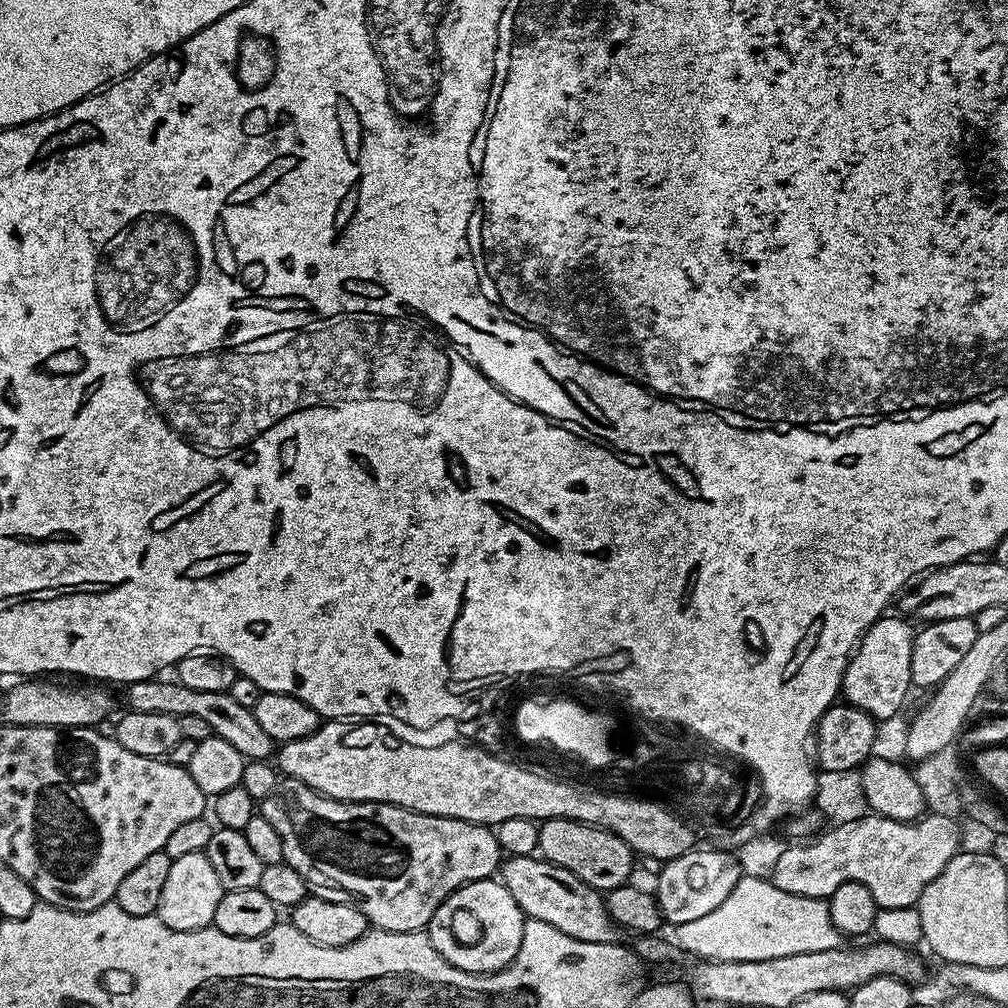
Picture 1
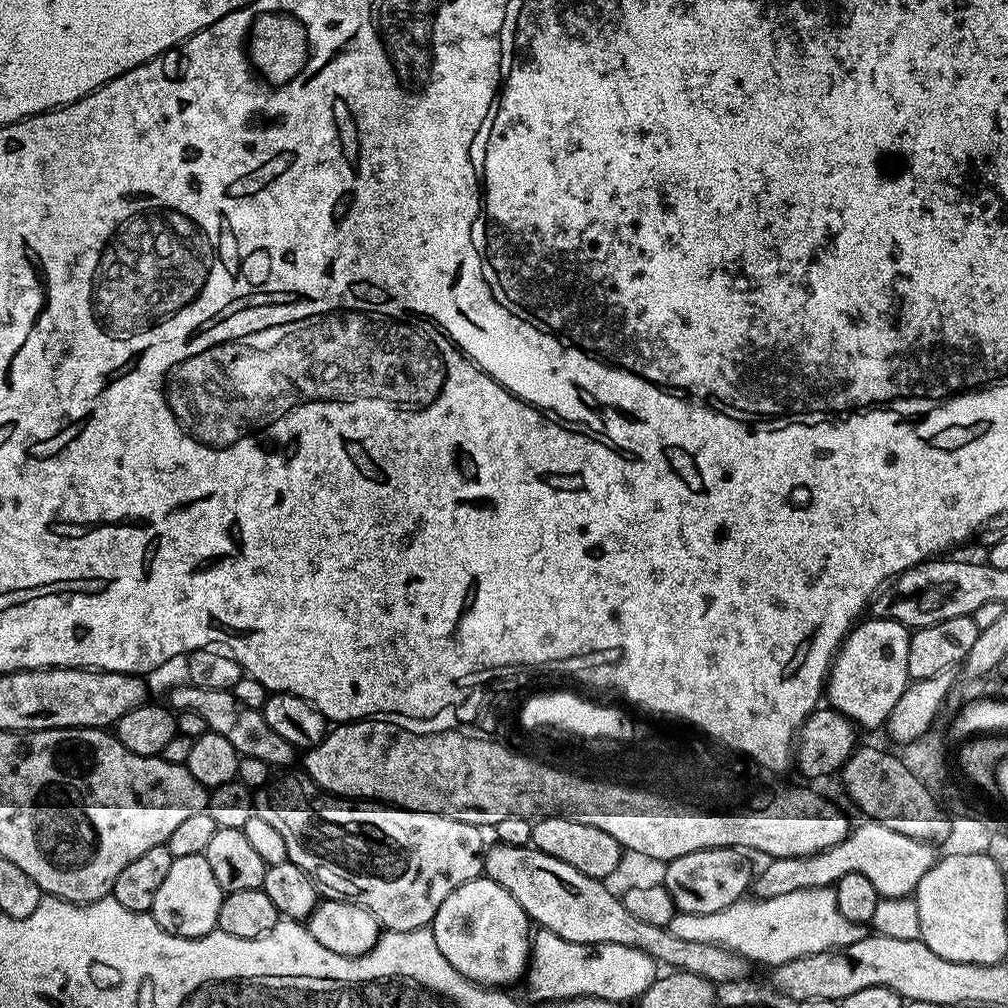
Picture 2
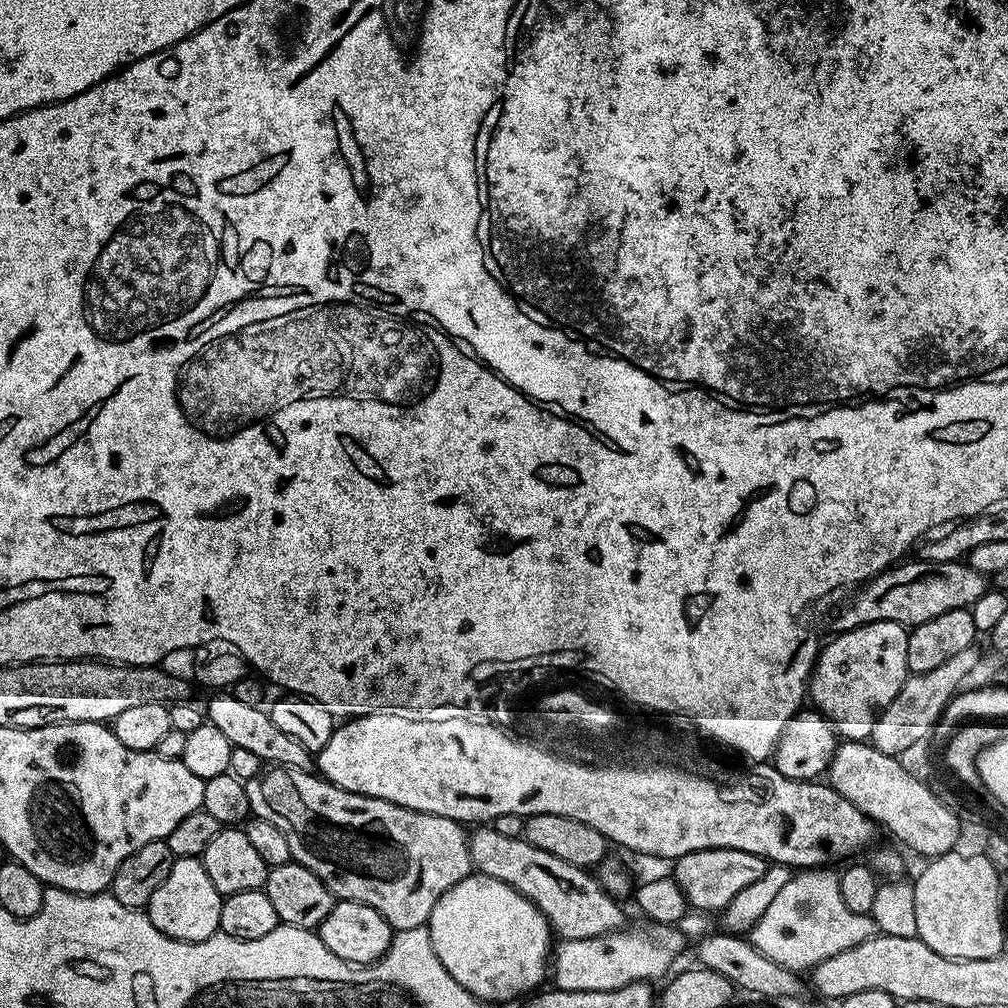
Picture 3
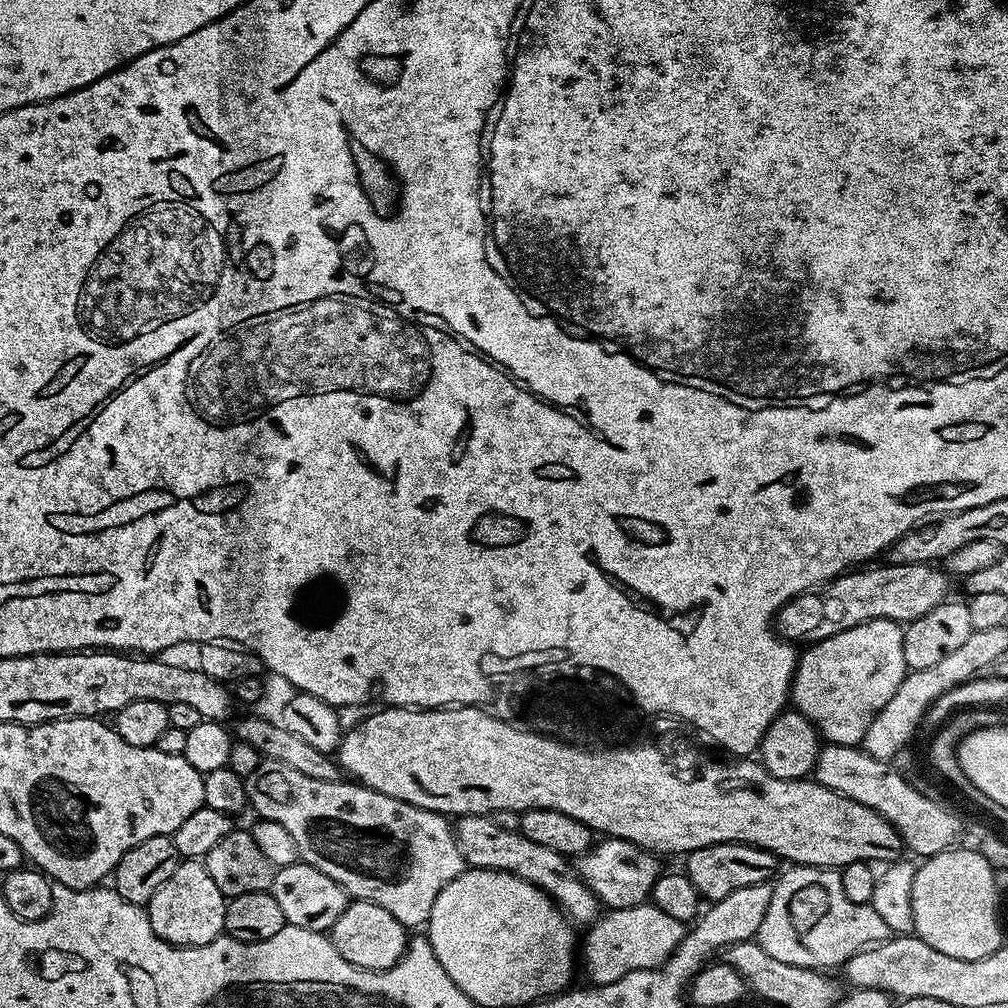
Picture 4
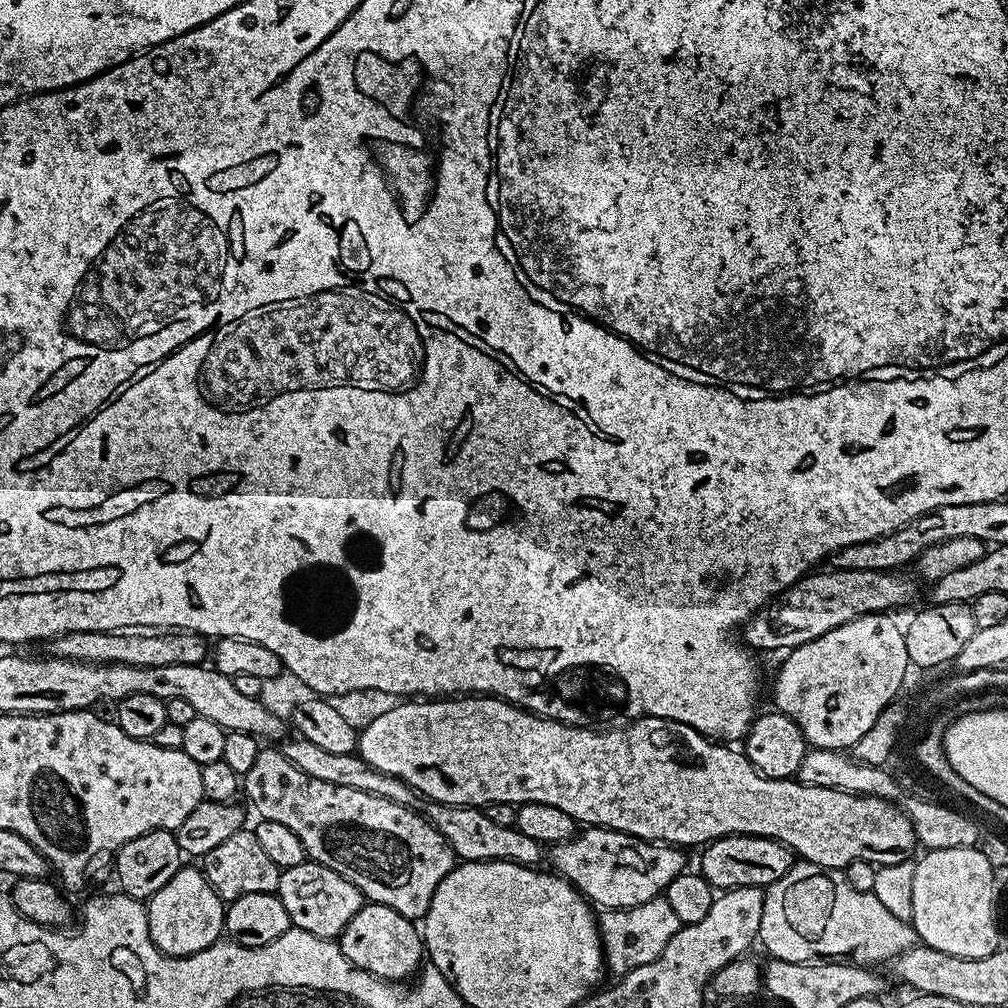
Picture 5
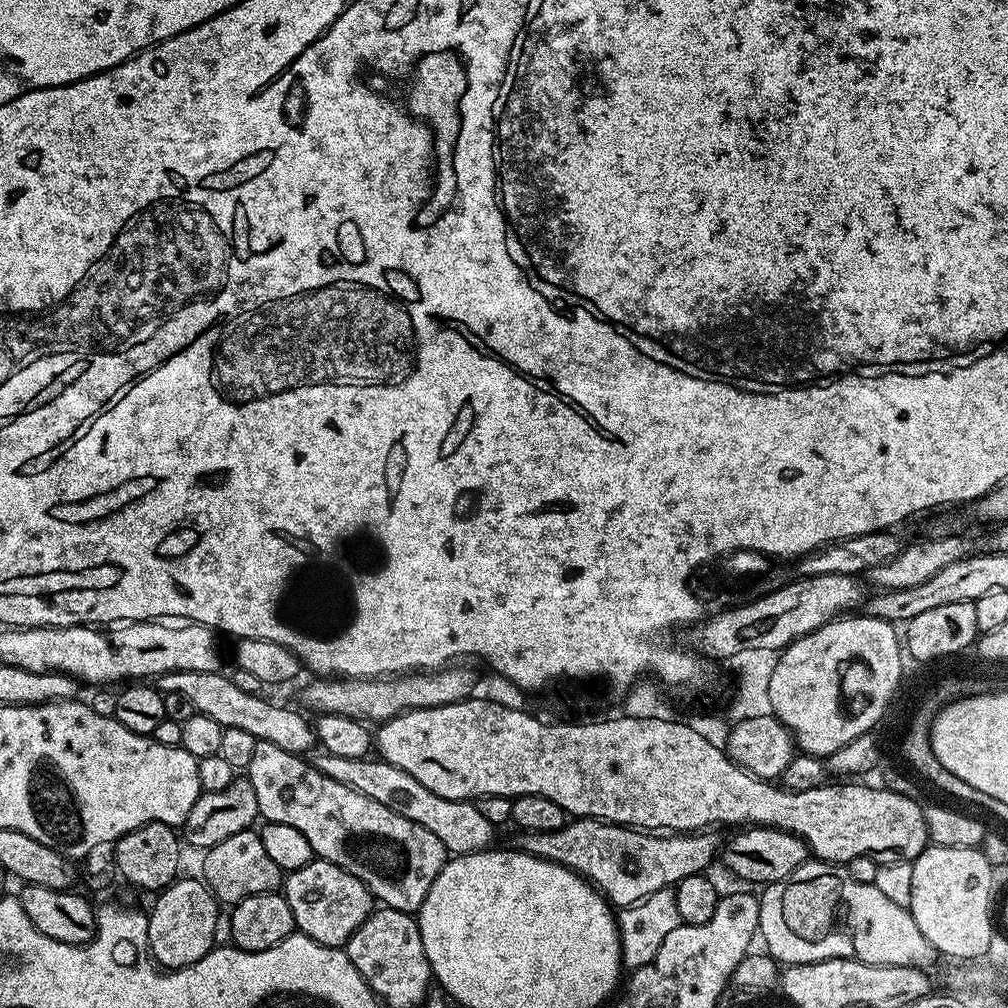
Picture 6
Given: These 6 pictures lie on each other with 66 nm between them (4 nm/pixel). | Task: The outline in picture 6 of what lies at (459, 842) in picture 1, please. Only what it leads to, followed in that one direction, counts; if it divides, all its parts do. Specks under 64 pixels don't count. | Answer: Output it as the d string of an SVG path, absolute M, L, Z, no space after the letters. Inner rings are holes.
M256 741L246 779L254 786L260 816L267 823L294 826L310 842L313 857L334 862L357 876L383 907L419 913L434 878L450 856L426 826L418 826L382 802L334 782L304 756L281 750L274 742Z

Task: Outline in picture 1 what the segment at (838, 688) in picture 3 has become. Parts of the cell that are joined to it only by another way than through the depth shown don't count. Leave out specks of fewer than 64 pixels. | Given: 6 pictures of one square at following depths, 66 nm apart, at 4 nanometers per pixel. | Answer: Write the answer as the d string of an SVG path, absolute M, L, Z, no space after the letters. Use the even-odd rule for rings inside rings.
M885 614L864 631L864 637L856 645L852 659L844 671L842 696L847 703L870 714L877 722L888 720L900 712L908 692L912 688L910 678L910 654L914 628L899 615Z

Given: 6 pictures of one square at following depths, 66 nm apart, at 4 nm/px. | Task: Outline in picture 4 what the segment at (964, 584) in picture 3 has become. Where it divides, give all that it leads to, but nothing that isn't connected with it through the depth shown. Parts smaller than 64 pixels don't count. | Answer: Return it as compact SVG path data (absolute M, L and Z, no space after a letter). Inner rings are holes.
M880 562L875 566L860 566L829 580L827 584L803 592L786 602L776 611L774 631L789 642L815 642L825 640L842 630L850 630L871 620L907 622L930 614L934 606L949 599L950 577L943 567L935 563L898 566Z

